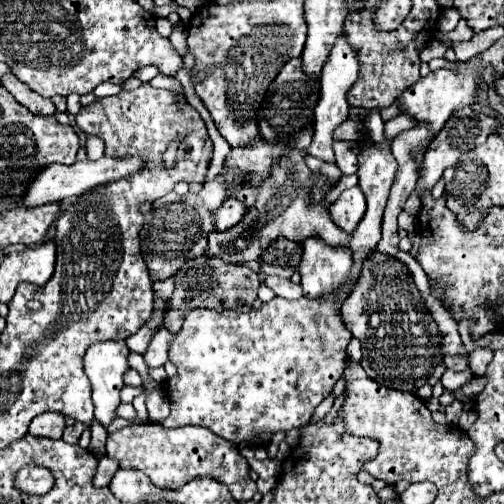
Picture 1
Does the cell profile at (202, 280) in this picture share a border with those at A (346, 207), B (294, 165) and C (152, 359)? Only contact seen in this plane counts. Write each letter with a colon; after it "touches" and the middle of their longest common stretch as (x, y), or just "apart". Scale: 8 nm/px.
A: apart
B: touches (222, 258)
C: touches (167, 329)

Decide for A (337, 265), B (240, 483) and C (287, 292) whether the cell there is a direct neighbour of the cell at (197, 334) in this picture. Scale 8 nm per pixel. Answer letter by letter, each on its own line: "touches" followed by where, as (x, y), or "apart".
A: touches (319, 297)
B: touches (204, 427)
C: touches (288, 298)

